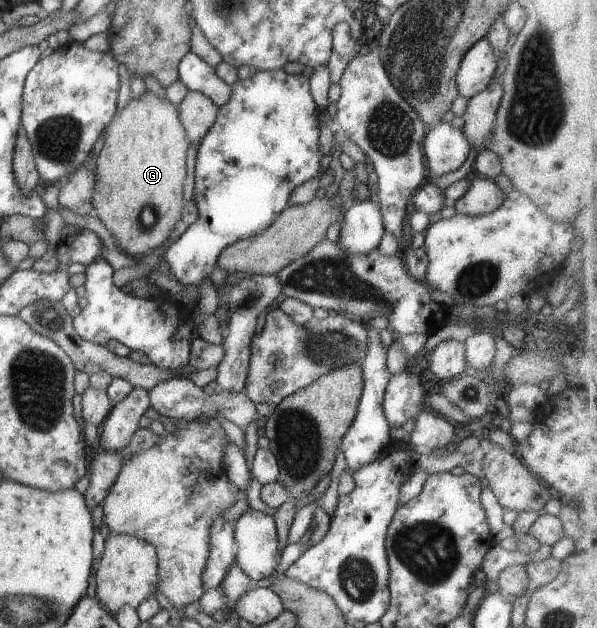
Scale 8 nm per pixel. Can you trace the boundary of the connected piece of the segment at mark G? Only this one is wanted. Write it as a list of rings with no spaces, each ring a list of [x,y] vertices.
[[[146,90],[142,96],[130,98],[126,106],[120,111],[116,110],[112,119],[104,126],[102,148],[94,164],[92,215],[110,231],[116,239],[118,249],[134,258],[141,258],[146,250],[156,249],[169,239],[174,225],[180,221],[181,210],[186,203],[182,198],[182,187],[188,139],[184,134],[178,109],[168,100],[158,98]]]

